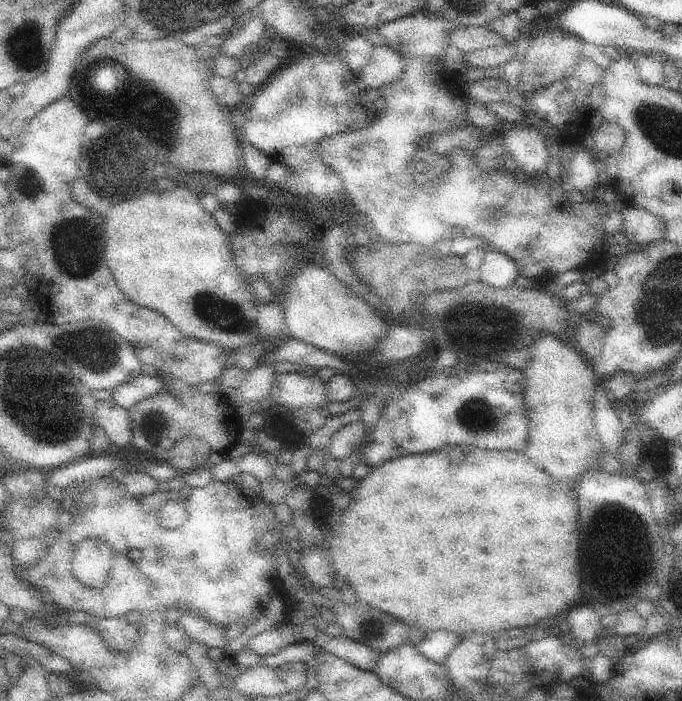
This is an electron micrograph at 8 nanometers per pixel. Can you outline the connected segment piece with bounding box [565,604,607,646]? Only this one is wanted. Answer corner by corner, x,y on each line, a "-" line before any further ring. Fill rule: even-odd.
573,606
567,614
565,614
567,618
567,622
569,622
569,626
571,626
571,634
573,634
573,640
579,644
581,640
585,642
585,646
587,644
591,644
591,642
595,642
595,636
597,634
601,634
603,630
607,630
607,628
601,628
601,624
599,624
599,618
601,618
601,612
595,612
595,610
591,610
591,608
587,608
587,606

